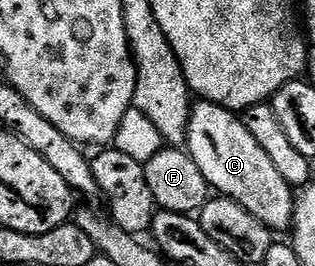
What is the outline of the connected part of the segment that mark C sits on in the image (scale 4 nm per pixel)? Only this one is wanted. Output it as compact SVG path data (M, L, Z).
M196 100L191 106L185 149L190 153L193 163L201 167L201 175L205 175L208 186L216 194L236 201L245 207L245 211L249 211L249 215L253 215L253 219L272 231L290 230L295 210L293 186L281 179L269 155L265 155L257 139L249 135L242 116L212 101Z

